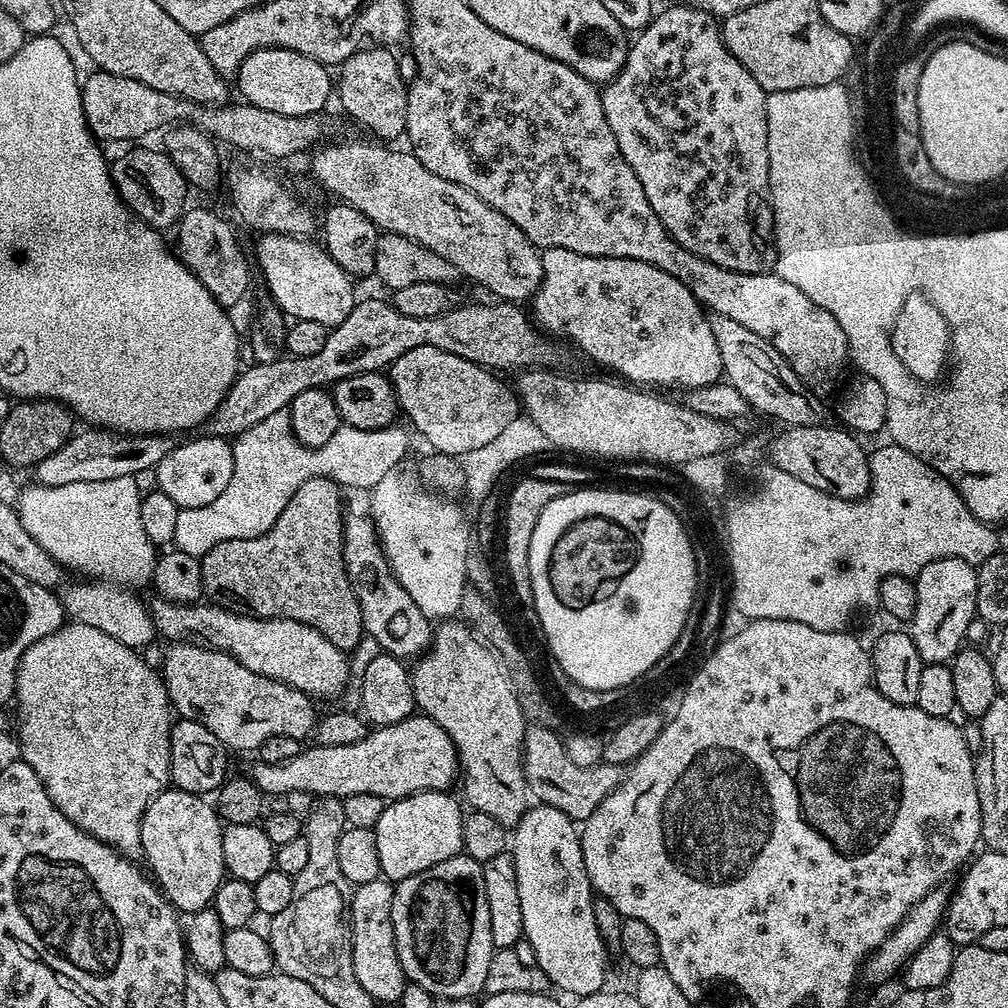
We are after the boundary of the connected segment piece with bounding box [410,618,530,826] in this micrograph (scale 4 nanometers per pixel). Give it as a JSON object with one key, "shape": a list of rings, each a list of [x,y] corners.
{"shape":[[[448,618],[435,629],[432,643],[411,665],[412,689],[417,709],[446,730],[454,742],[462,769],[464,796],[469,809],[490,814],[505,826],[514,826],[530,807],[530,789],[524,773],[526,717],[520,709],[514,677],[503,659],[463,619]]]}

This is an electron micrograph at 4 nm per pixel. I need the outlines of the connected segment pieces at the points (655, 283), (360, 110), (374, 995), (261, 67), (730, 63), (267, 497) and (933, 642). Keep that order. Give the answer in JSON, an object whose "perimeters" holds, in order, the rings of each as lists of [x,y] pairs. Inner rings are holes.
{"perimeters":[[[[565,248],[543,249],[540,261],[542,282],[530,301],[530,308],[536,311],[535,323],[550,334],[565,332],[594,363],[640,386],[658,384],[679,390],[710,386],[724,376],[722,354],[718,354],[718,342],[714,340],[709,313],[694,298],[694,294],[678,282],[678,278],[646,262],[587,256]]],[[[369,46],[346,58],[338,68],[338,96],[340,92],[340,104],[345,114],[353,116],[362,127],[369,128],[380,142],[392,142],[395,136],[405,135],[408,84],[399,73],[397,57],[397,53],[387,47]]],[[[381,878],[374,882],[355,885],[352,903],[348,905],[348,927],[352,930],[354,976],[358,978],[366,994],[370,994],[370,998],[380,1006],[399,1005],[406,983],[402,962],[398,958],[398,946],[394,938],[393,902],[393,885]]],[[[263,48],[242,62],[234,84],[240,87],[244,95],[241,97],[247,103],[262,110],[274,110],[274,114],[291,116],[314,116],[325,111],[324,103],[334,92],[334,80],[328,77],[328,72],[325,65],[314,62],[314,58],[306,58],[306,54],[281,48]]],[[[688,2],[676,4],[673,8],[666,9],[665,12],[657,11],[653,15],[652,21],[631,41],[624,69],[614,79],[603,85],[600,97],[602,98],[602,110],[606,114],[606,122],[610,122],[610,130],[614,130],[614,142],[618,142],[618,150],[622,150],[622,158],[626,158],[626,162],[630,162],[630,170],[634,170],[634,174],[638,174],[638,182],[642,182],[642,190],[646,190],[646,198],[650,198],[650,206],[654,206],[654,214],[658,214],[662,226],[666,226],[668,233],[686,250],[690,250],[690,254],[698,254],[698,258],[706,258],[706,262],[714,262],[714,266],[722,266],[726,270],[740,271],[746,274],[767,273],[776,262],[776,242],[772,231],[772,198],[768,195],[768,183],[770,182],[768,127],[766,126],[768,93],[762,86],[758,86],[758,82],[754,82],[754,74],[750,74],[750,70],[746,70],[746,66],[742,66],[742,62],[738,62],[738,58],[734,58],[734,54],[730,54],[724,41],[721,21],[700,8],[692,7],[691,3]]],[[[289,411],[270,414],[262,422],[233,439],[234,471],[229,485],[209,505],[181,509],[177,519],[177,529],[174,530],[173,545],[177,551],[190,554],[196,559],[205,556],[210,549],[222,541],[232,541],[234,538],[260,537],[278,520],[279,514],[286,508],[286,503],[294,496],[299,486],[311,478],[330,476],[337,484],[356,490],[372,490],[382,477],[399,467],[409,455],[408,436],[397,425],[391,424],[378,431],[358,430],[342,424],[332,434],[330,440],[320,447],[310,448],[301,443],[294,435],[293,424]]],[[[940,558],[922,566],[922,570],[914,577],[918,602],[914,606],[914,614],[910,621],[910,631],[914,646],[918,646],[918,654],[925,664],[948,664],[957,652],[965,647],[964,639],[968,636],[968,627],[972,619],[977,619],[976,595],[980,589],[980,578],[977,565],[962,562],[962,558]]]]}

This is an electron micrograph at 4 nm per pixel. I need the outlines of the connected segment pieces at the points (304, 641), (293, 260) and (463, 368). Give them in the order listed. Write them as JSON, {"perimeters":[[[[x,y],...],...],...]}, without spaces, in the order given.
{"perimeters":[[[[156,598],[153,601],[150,604],[150,611],[152,620],[156,623],[156,631],[161,637],[169,636],[167,638],[169,641],[176,642],[181,638],[203,638],[211,647],[218,649],[219,652],[230,653],[235,660],[242,662],[242,666],[254,670],[256,674],[274,678],[278,682],[290,685],[291,688],[302,690],[313,698],[336,696],[348,684],[349,653],[343,648],[334,646],[330,638],[326,638],[321,632],[302,622],[283,620],[277,616],[267,618],[249,616],[243,612],[231,612],[229,608],[220,608],[211,602],[175,604],[172,600],[163,598]]],[[[266,232],[259,237],[256,244],[256,262],[254,264],[260,267],[260,272],[264,275],[264,284],[268,287],[268,292],[272,295],[272,300],[277,304],[279,311],[285,317],[292,316],[293,321],[305,320],[306,322],[320,323],[327,330],[336,328],[340,323],[346,321],[346,316],[354,310],[358,294],[352,289],[354,284],[353,277],[347,276],[330,258],[330,254],[324,249],[323,243],[315,239],[305,238],[302,236],[287,236],[284,232]]],[[[422,345],[407,350],[400,358],[394,361],[390,367],[390,379],[392,388],[396,391],[396,400],[401,413],[408,415],[408,420],[424,435],[424,440],[430,447],[439,455],[447,458],[463,458],[468,452],[477,450],[478,447],[486,446],[488,442],[494,442],[496,438],[513,423],[518,420],[522,412],[521,401],[518,399],[517,393],[511,387],[508,388],[499,380],[500,377],[495,371],[489,370],[482,365],[475,364],[472,361],[467,361],[466,358],[459,357],[458,354],[447,353],[446,350],[435,349],[434,346]]]]}

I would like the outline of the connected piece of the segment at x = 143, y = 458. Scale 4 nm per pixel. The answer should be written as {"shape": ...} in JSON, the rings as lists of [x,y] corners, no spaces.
{"shape":[[[88,428],[80,433],[75,433],[71,439],[63,444],[62,450],[55,451],[50,457],[44,458],[42,462],[32,469],[33,481],[46,486],[64,486],[71,482],[106,481],[111,478],[126,476],[140,476],[141,473],[155,469],[155,466],[170,452],[176,448],[177,439],[169,433],[158,435],[130,436],[127,434],[109,432],[107,429]]]}

